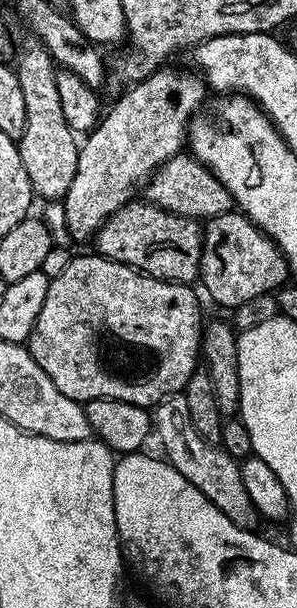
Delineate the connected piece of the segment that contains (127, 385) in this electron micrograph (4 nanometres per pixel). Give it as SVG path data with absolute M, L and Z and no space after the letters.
M72 256L65 271L61 271L61 275L51 278L49 291L45 295L45 303L41 306L41 315L37 315L37 323L33 327L29 342L29 348L37 367L41 367L41 371L45 371L45 375L49 375L49 379L53 379L53 387L57 387L57 391L61 391L61 395L80 403L86 403L93 399L117 399L134 405L154 407L167 397L182 394L201 361L205 317L199 314L199 301L195 298L194 288L191 285L178 285L172 281L153 279L148 273L140 273L132 265L117 263L108 257L90 256Z

